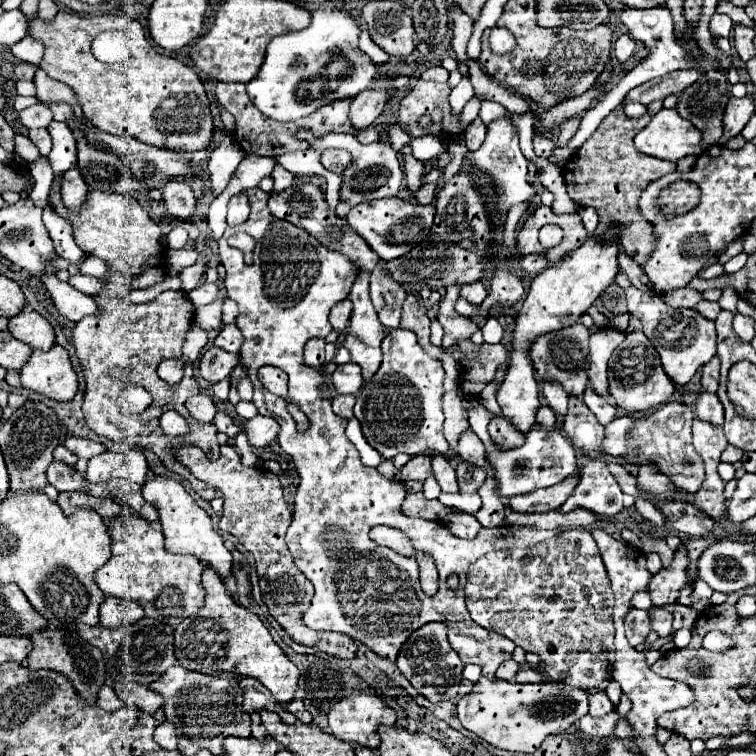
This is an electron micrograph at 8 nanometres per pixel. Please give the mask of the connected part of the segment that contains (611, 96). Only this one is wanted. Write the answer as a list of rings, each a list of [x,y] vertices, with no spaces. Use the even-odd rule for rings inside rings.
[[[666,4],[656,6],[656,8],[648,8],[648,10],[638,10],[638,8],[626,6],[626,8],[622,8],[618,20],[620,20],[620,24],[624,24],[624,26],[628,28],[630,38],[640,40],[644,46],[650,48],[650,56],[644,58],[642,62],[638,62],[632,72],[624,74],[624,78],[622,78],[612,90],[608,90],[590,110],[586,110],[586,114],[584,114],[584,118],[582,118],[582,124],[580,124],[580,128],[578,128],[576,136],[568,142],[568,146],[556,148],[554,154],[550,156],[550,162],[554,162],[554,164],[558,164],[560,160],[568,160],[568,158],[594,134],[594,130],[600,126],[600,122],[604,120],[604,116],[608,116],[616,106],[620,106],[620,102],[626,98],[626,94],[628,94],[632,88],[636,88],[636,86],[640,86],[640,84],[644,84],[644,82],[648,82],[648,80],[652,80],[652,78],[666,76],[668,72],[674,72],[674,70],[700,68],[700,66],[696,64],[696,60],[690,60],[690,58],[686,56],[686,50],[684,50],[684,48],[680,46],[680,42],[674,38],[674,22],[672,22],[672,14],[670,14],[670,10],[668,10]]]

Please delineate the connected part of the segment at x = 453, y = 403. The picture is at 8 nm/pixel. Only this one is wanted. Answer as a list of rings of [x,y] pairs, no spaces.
[[[446,392],[442,397],[442,408],[445,416],[443,432],[450,444],[450,450],[458,454],[458,440],[470,428],[468,416],[460,404],[460,392]]]

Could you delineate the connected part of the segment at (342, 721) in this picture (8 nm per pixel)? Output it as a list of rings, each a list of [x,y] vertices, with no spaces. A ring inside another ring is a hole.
[[[354,692],[348,698],[338,700],[330,712],[328,712],[328,724],[330,724],[330,734],[336,738],[350,742],[350,744],[360,744],[366,748],[378,748],[380,746],[380,736],[378,728],[380,726],[394,726],[396,724],[396,712],[388,708],[376,694],[366,694],[366,692]]]

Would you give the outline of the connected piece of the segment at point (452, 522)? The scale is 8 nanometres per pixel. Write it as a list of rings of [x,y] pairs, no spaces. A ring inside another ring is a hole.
[[[456,512],[448,514],[444,518],[444,524],[458,538],[476,538],[478,530],[482,528],[480,522],[472,514],[456,514]]]

